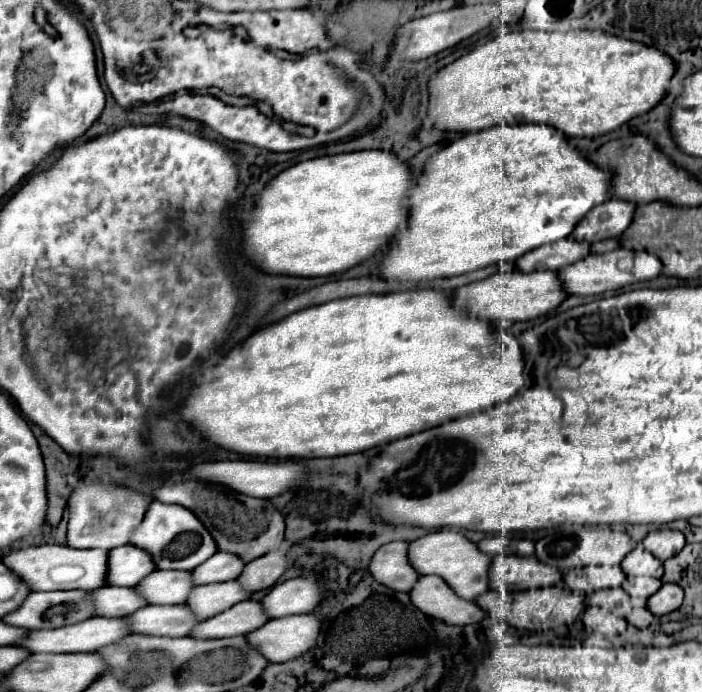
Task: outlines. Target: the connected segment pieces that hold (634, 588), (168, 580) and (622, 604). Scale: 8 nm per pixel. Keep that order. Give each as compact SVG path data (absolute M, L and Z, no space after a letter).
M628 577L624 583L622 583L622 587L634 597L640 597L640 599L648 599L648 597L652 597L660 587L662 587L662 583L660 583L660 579L652 579L652 577Z
M154 571L136 587L150 605L184 603L194 589L192 571Z
M616 587L616 589L604 589L604 591L592 593L590 605L606 607L606 609L610 609L612 613L616 613L618 617L626 617L628 611L632 609L632 607L630 607L630 595L628 595L622 587Z

